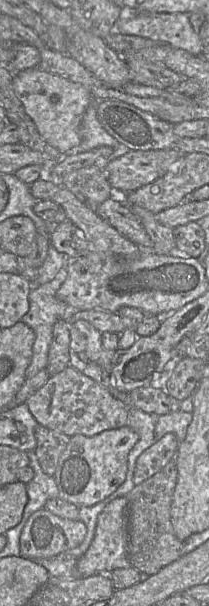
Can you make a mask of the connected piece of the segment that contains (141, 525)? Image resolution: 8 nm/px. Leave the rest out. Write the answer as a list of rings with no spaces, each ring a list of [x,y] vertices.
[[[172,460],[161,471],[146,479],[127,495],[128,500],[128,559],[143,575],[158,573],[163,567],[182,556],[183,543],[174,533],[171,522],[171,504],[178,472]]]

